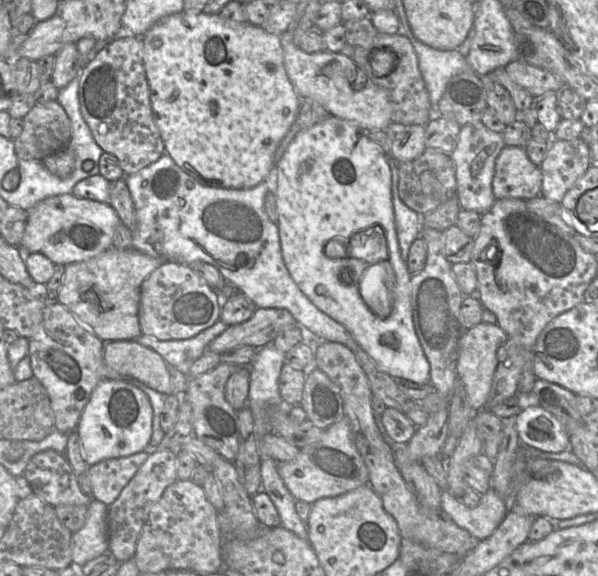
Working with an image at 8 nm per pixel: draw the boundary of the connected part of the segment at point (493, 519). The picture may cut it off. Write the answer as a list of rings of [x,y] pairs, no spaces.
[[[490,488],[481,495],[479,504],[474,508],[467,507],[460,499],[453,497],[447,490],[441,491],[440,499],[441,509],[454,521],[454,523],[461,529],[468,531],[479,541],[488,538],[507,514],[505,501],[497,495],[493,488]]]

